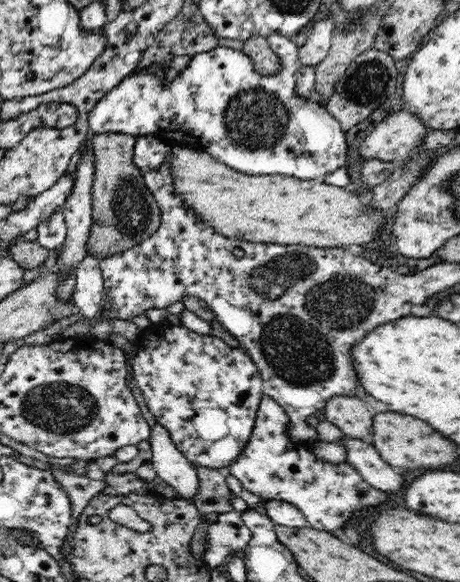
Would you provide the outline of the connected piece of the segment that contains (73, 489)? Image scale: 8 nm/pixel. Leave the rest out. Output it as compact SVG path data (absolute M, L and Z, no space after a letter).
M51 465L51 474L56 481L64 488L68 497L72 499L72 512L74 513L74 524L72 525L72 535L76 531L76 522L85 506L90 503L104 488L103 480L93 480L85 475L68 473L64 468L57 468Z

